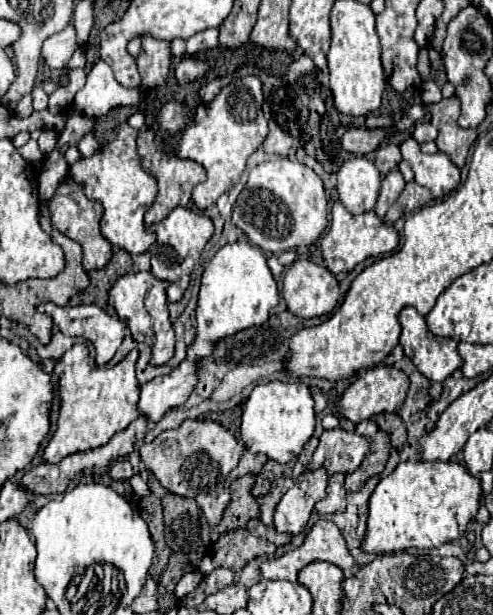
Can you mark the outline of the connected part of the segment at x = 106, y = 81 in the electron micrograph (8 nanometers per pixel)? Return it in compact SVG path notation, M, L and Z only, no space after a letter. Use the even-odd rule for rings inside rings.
M99 60L87 74L87 84L77 92L73 106L87 116L99 118L117 106L135 106L137 110L143 110L145 104L139 88L123 88L113 78L113 70Z

